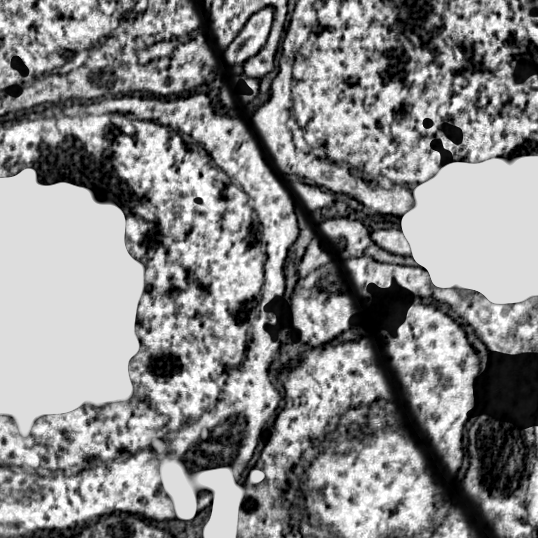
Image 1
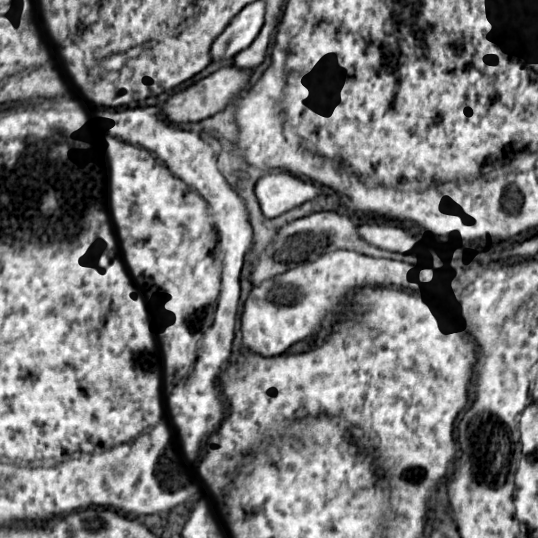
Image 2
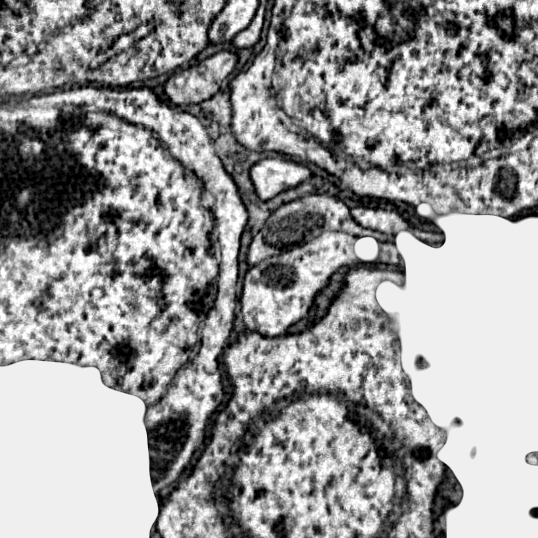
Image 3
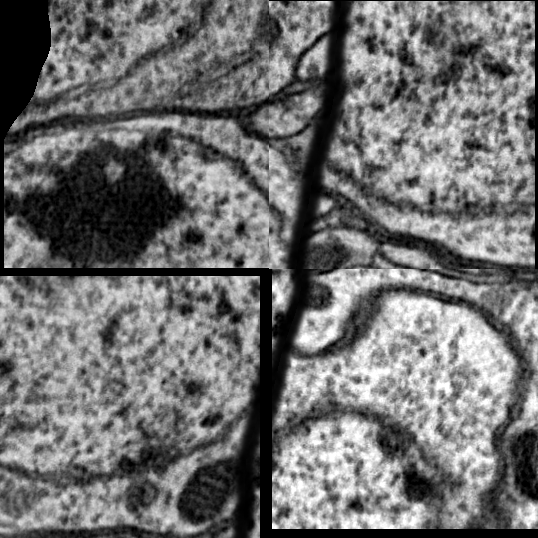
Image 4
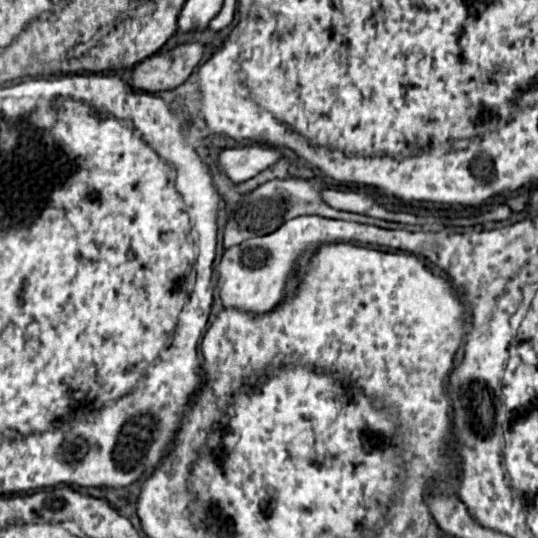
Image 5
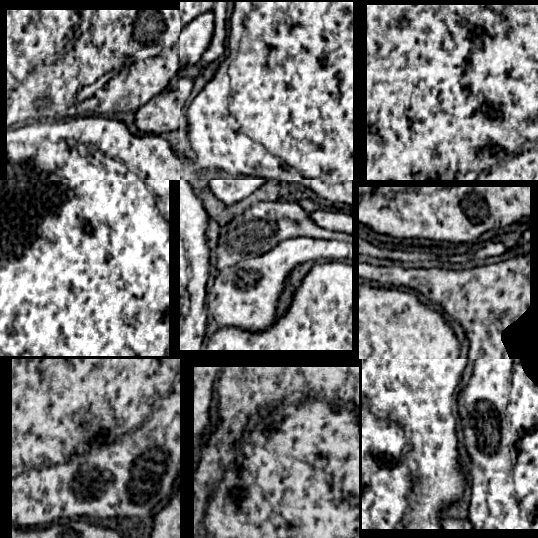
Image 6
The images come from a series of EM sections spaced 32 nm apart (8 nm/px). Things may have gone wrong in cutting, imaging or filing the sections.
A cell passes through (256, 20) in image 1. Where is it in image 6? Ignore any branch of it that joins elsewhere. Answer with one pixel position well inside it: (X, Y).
(194, 40)

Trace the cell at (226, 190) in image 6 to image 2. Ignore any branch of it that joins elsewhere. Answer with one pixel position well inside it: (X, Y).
(278, 194)

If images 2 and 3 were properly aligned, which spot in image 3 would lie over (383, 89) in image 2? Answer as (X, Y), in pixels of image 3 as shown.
(377, 70)

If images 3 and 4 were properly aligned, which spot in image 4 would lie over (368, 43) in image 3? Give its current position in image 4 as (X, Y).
(411, 79)

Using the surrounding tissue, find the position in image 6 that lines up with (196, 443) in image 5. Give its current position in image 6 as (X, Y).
(213, 482)

